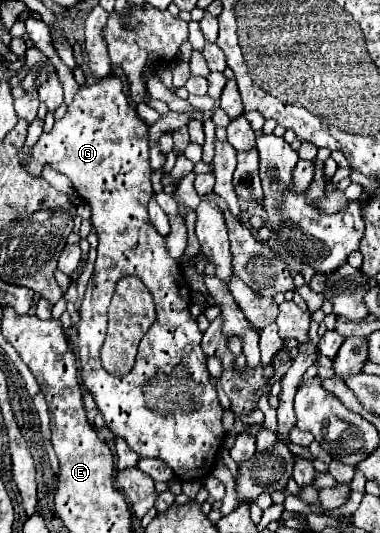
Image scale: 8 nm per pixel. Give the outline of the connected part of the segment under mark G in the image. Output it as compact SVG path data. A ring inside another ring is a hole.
M106 76L98 80L92 86L82 86L72 104L68 106L68 112L62 120L58 120L50 134L42 134L36 146L32 148L32 158L26 164L26 170L30 174L40 176L42 166L50 164L58 172L66 174L74 186L74 190L82 196L84 202L88 202L92 210L92 224L98 234L98 258L94 266L94 274L88 282L82 306L80 306L80 324L78 324L78 356L80 356L80 374L84 386L92 392L98 410L102 412L106 426L112 434L124 438L128 446L138 456L148 458L160 458L164 460L174 474L180 480L194 480L204 478L210 474L214 456L224 440L224 428L222 428L222 406L216 396L216 388L208 380L206 370L206 356L200 350L200 338L202 332L196 326L196 320L192 318L188 306L190 306L190 288L184 282L180 268L174 258L166 252L164 236L156 232L156 228L150 224L146 206L148 200L154 196L152 184L150 184L150 162L148 162L148 126L144 120L136 116L136 110L128 104L124 92L122 92L122 80L118 76ZM124 274L136 274L142 278L146 288L154 296L156 304L156 322L150 326L148 334L140 340L138 358L128 376L112 376L104 370L100 362L100 348L104 344L104 310L110 304L112 290ZM162 374L168 376L170 382L162 382Z

